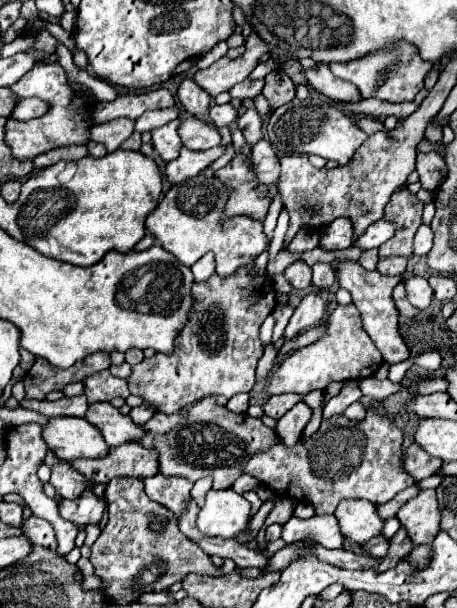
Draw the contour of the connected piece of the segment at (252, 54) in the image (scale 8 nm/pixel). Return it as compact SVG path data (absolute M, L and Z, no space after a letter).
M252 33L246 39L246 53L242 57L238 59L222 57L208 69L196 71L192 79L204 91L208 91L210 97L216 97L222 91L230 91L236 83L242 83L252 73L252 69L258 65L264 53L268 53L268 43L264 43L256 33Z

